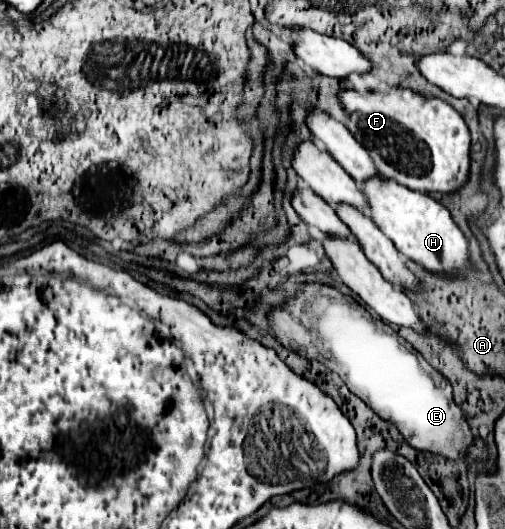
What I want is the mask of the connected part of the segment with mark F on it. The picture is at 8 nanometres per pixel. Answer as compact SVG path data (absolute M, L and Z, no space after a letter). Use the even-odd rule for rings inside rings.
M390 88L390 92L368 90L366 94L358 90L340 90L338 100L348 118L348 130L352 136L368 150L376 170L380 174L420 192L452 192L458 190L468 180L470 166L470 132L464 118L444 100L426 98L410 88Z

